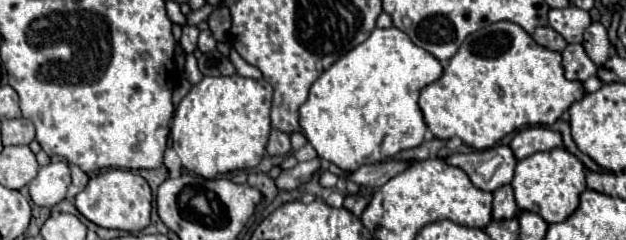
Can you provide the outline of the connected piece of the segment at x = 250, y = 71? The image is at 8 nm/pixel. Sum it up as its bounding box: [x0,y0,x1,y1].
[229,48,262,79]

